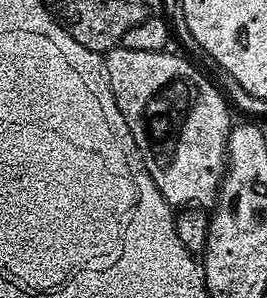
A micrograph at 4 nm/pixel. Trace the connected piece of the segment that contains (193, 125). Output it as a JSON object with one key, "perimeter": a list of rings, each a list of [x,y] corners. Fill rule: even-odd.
{"perimeter":[[[121,47],[112,49],[104,57],[106,78],[128,123],[128,131],[142,153],[144,167],[156,183],[160,195],[164,195],[172,207],[210,207],[218,199],[222,177],[226,173],[226,144],[232,128],[231,106],[207,74],[206,78],[192,62],[170,52],[132,51]]]}

